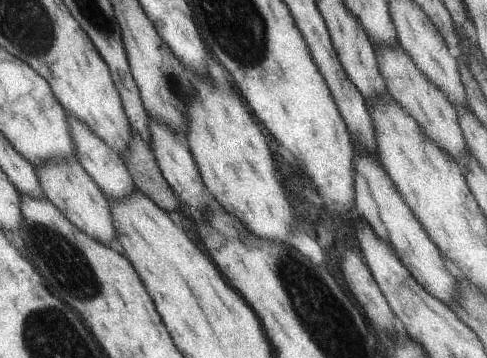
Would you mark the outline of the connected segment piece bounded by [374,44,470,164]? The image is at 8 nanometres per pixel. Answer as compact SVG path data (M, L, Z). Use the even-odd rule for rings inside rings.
M398 44L378 45L374 48L378 68L385 80L386 94L420 123L427 137L437 142L455 161L465 164L465 156L470 152L459 125L457 110L450 99L414 64L413 58Z

